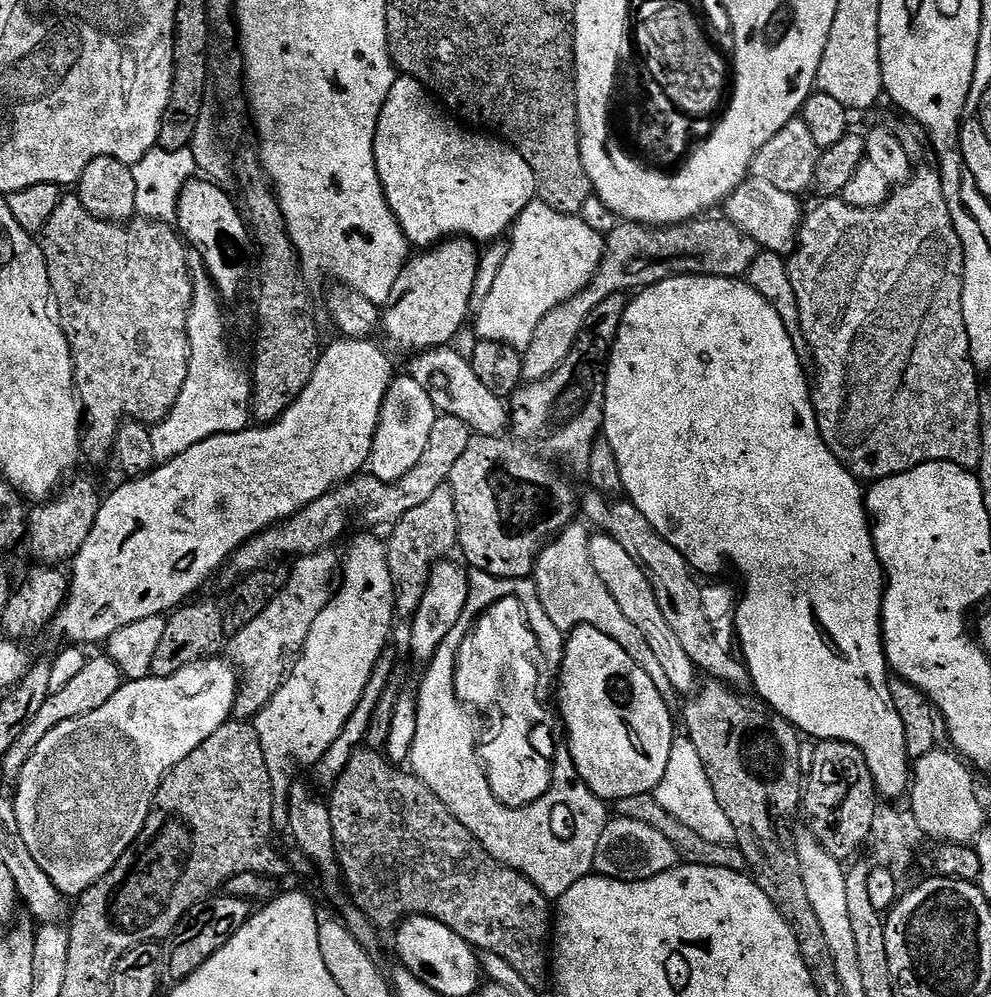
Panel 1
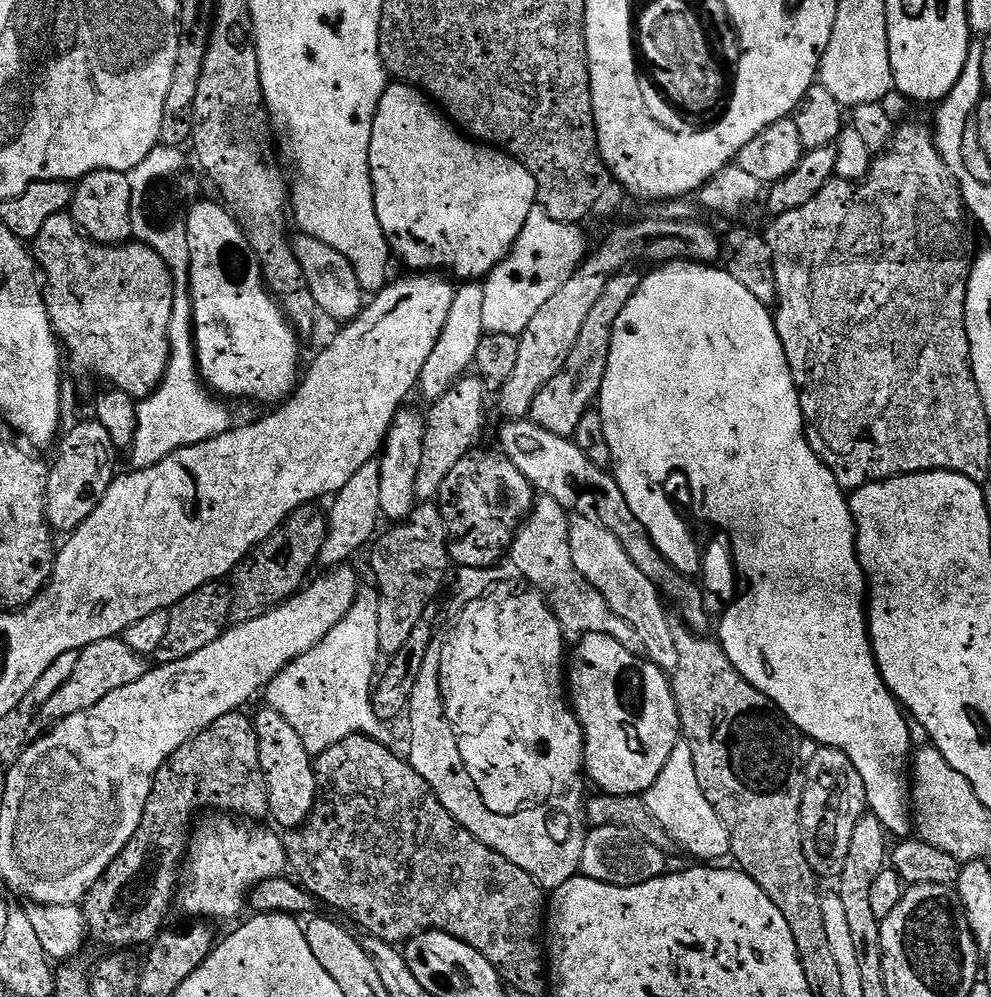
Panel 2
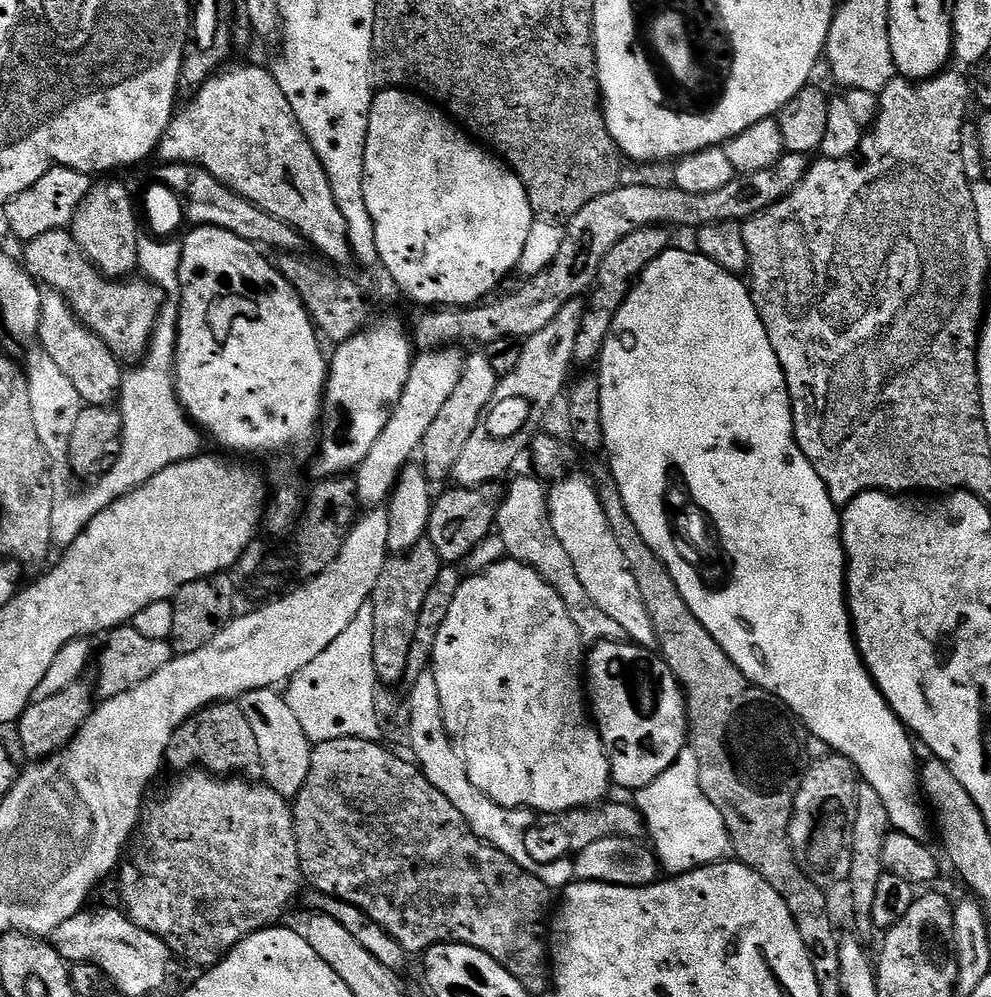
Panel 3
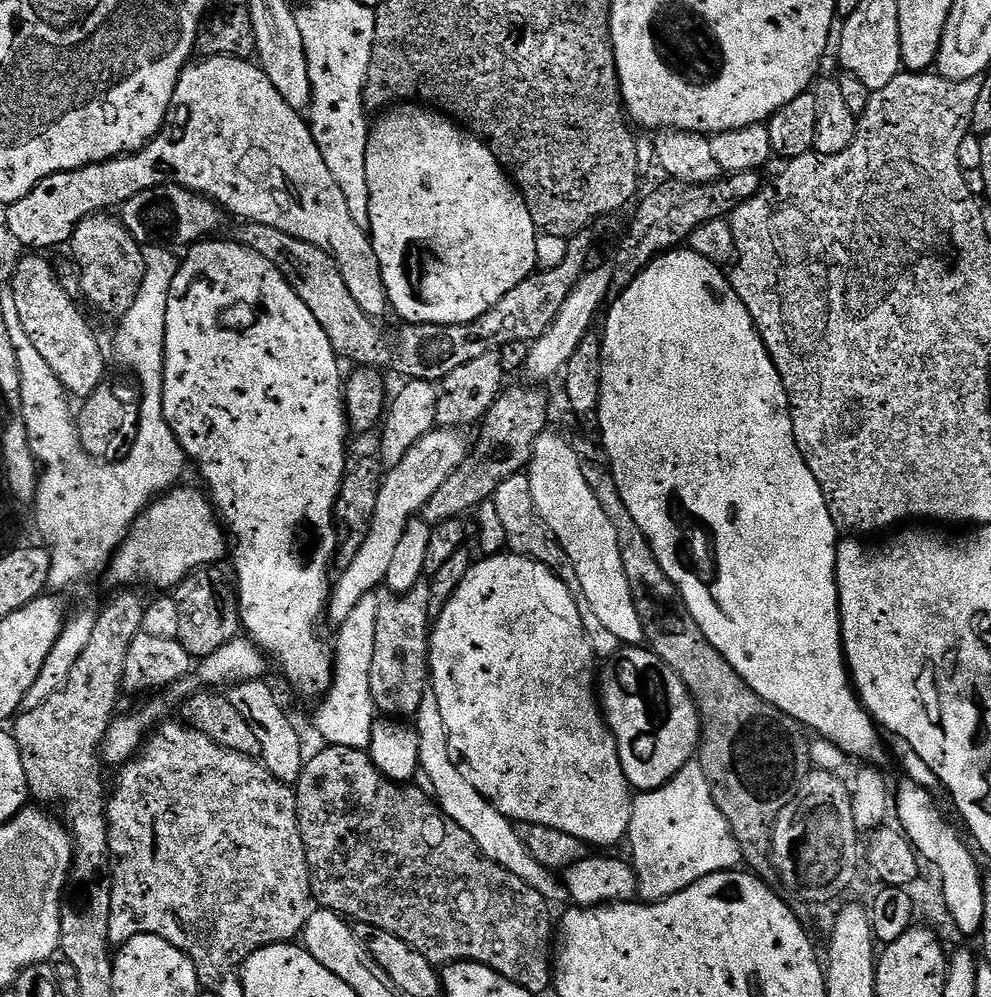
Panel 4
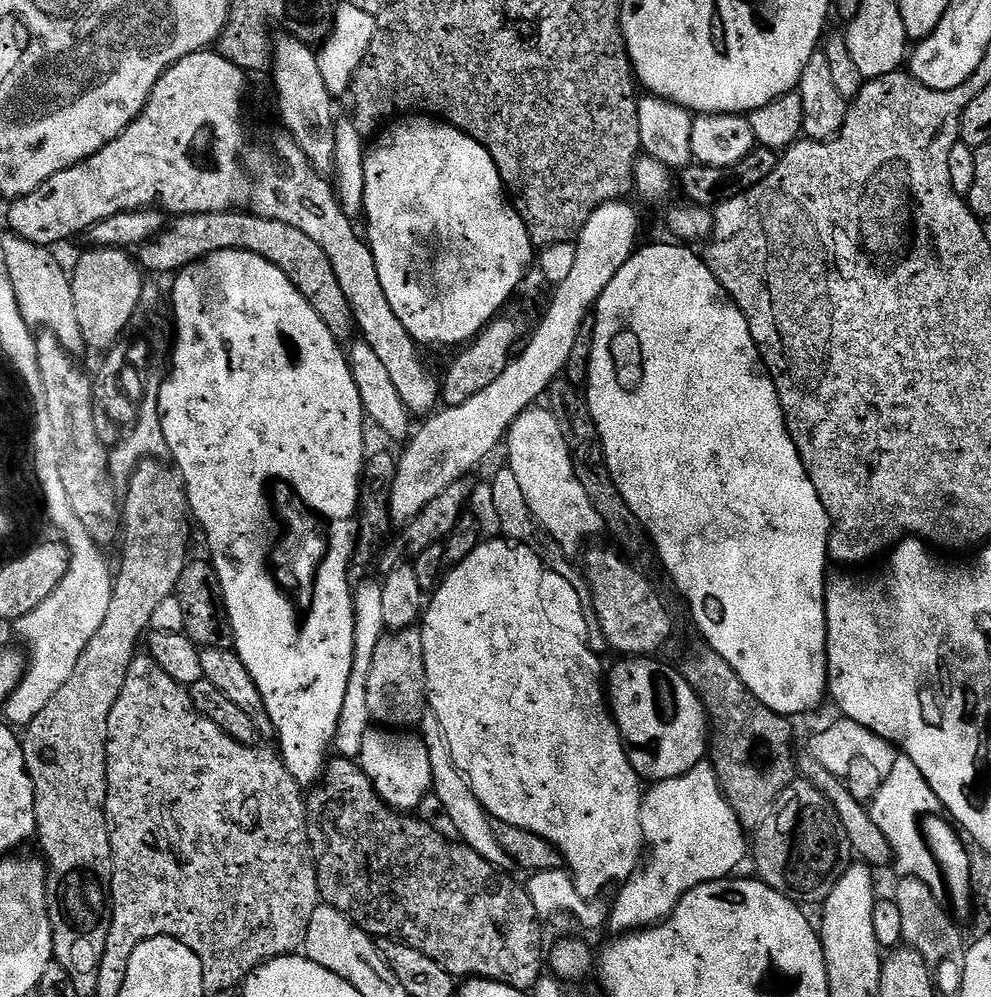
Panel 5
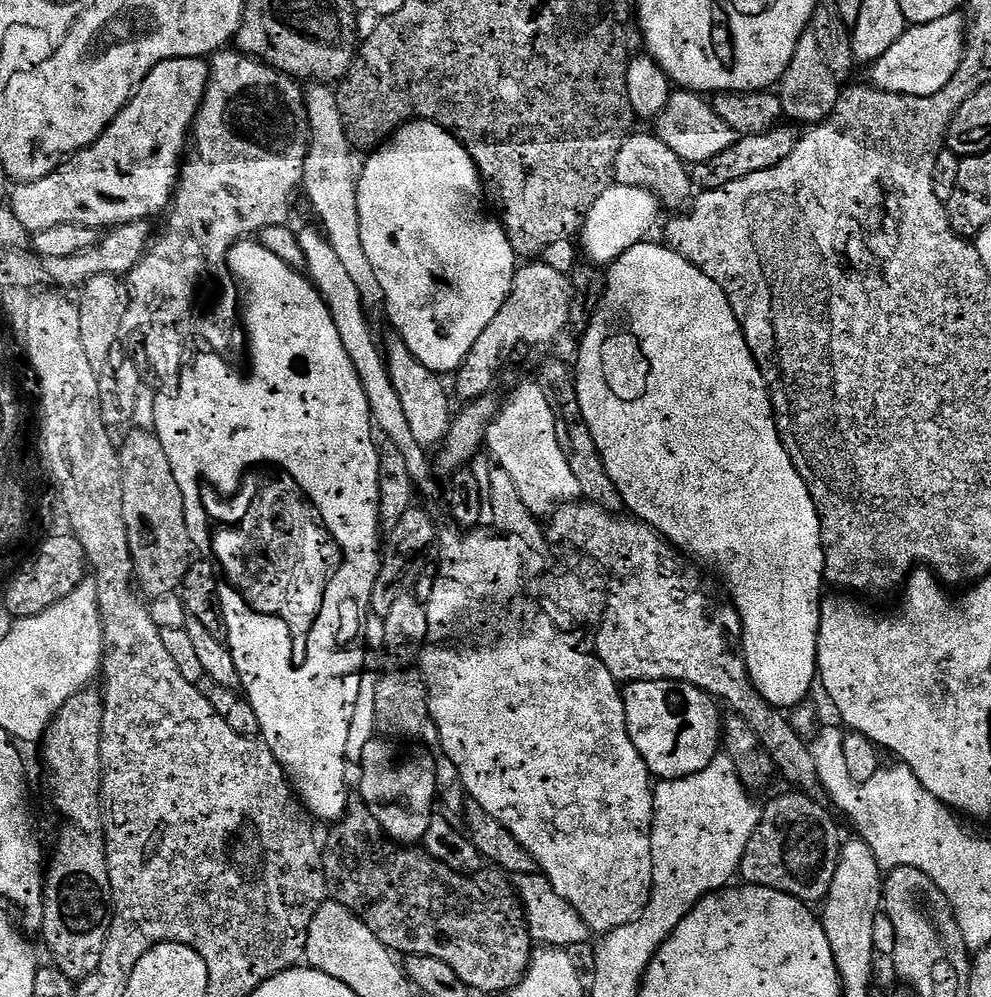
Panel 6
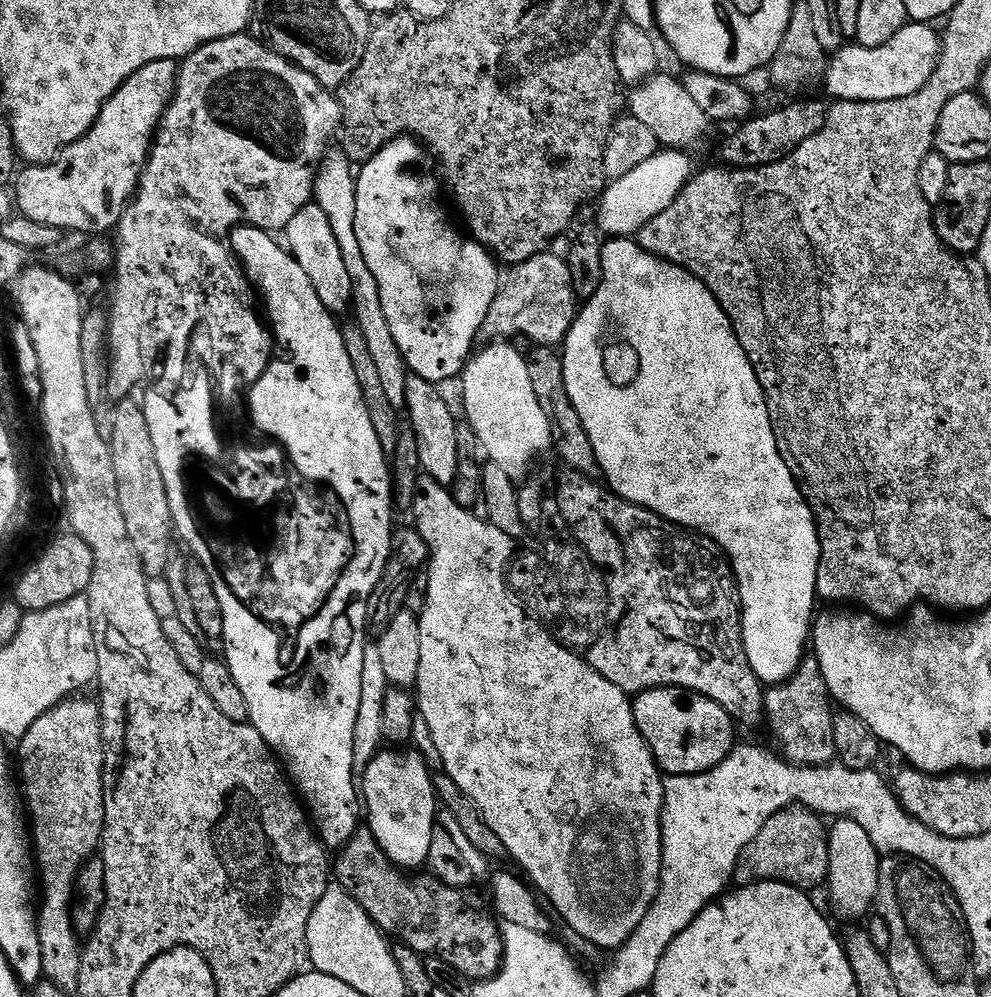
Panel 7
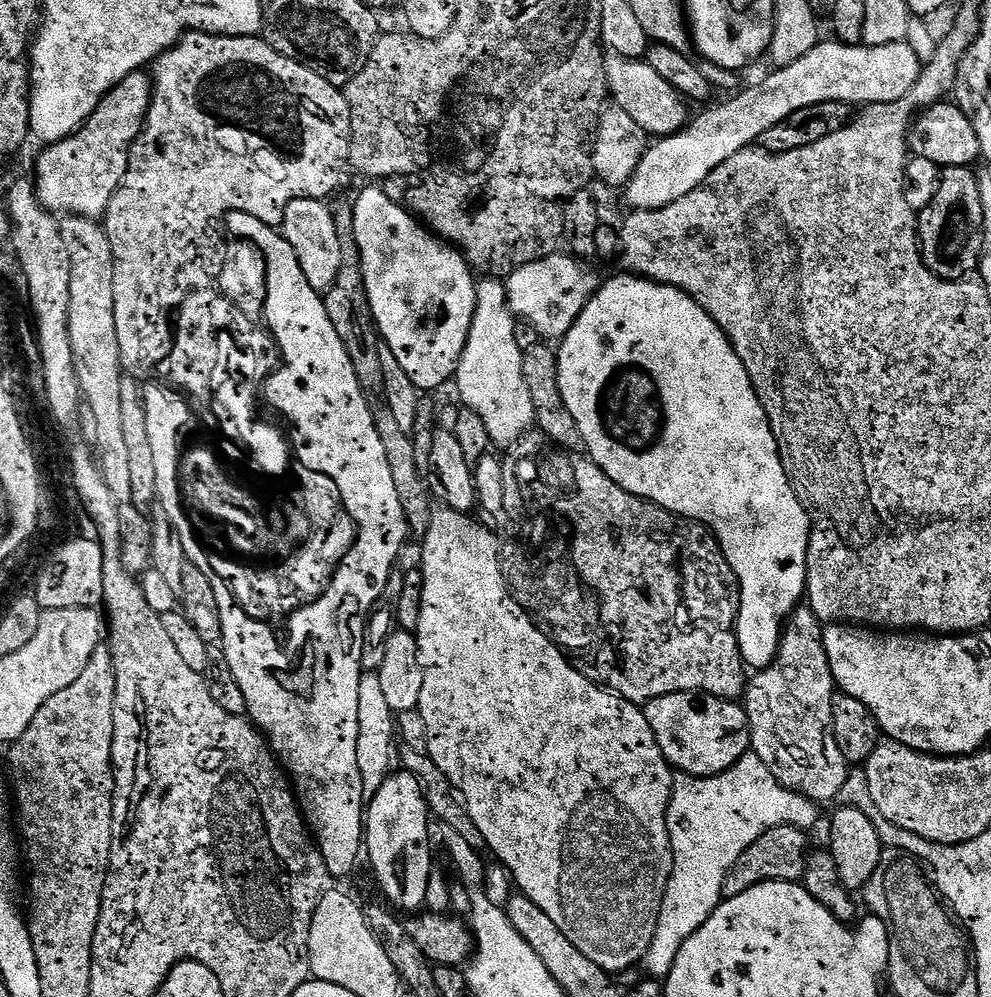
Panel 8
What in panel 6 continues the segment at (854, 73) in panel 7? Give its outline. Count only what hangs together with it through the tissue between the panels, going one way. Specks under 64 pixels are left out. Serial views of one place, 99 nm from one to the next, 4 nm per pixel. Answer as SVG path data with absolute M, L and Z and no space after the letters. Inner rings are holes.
M955 11L946 18L938 18L938 22L917 24L905 30L902 38L871 65L871 83L883 92L897 92L903 96L929 96L941 92L950 78L954 78L964 57L966 20L960 15Z

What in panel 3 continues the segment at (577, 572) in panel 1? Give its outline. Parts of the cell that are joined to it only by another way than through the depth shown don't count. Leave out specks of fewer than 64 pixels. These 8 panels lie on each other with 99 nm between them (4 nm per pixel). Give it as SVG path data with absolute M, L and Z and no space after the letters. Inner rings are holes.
M535 475L520 476L509 486L508 493L499 501L494 528L505 543L507 555L533 568L560 595L570 618L580 627L585 637L600 636L596 638L604 642L619 641L624 636L622 626L618 626L618 622L602 614L582 590L582 584L578 582L577 575L574 574L570 558L566 550L562 550L562 542L558 542L558 538L552 532L548 521L546 490L539 483L541 484L541 481Z

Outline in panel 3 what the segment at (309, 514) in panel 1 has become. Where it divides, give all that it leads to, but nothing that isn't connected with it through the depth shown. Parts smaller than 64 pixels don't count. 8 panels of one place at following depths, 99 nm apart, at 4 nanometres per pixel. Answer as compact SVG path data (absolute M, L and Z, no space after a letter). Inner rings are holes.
M469 355L464 362L464 370L460 373L458 382L446 398L446 404L442 410L438 410L438 416L434 422L430 422L430 430L426 430L422 441L422 467L429 481L448 480L454 468L454 462L458 460L458 454L462 454L462 446L470 442L470 434L474 434L474 426L478 426L480 416L484 413L484 407L490 402L494 394L498 377L494 370L490 370L490 362L487 355Z

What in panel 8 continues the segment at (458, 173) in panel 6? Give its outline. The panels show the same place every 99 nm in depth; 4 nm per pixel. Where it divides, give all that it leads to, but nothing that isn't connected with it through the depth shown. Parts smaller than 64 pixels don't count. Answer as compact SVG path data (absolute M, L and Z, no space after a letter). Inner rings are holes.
M372 186L376 188L368 188L360 196L360 201L356 204L356 217L350 221L350 227L356 237L356 244L362 253L362 263L364 265L364 280L368 283L368 303L372 305L372 316L376 320L377 329L385 341L389 345L396 346L399 340L424 340L424 348L420 344L412 344L403 352L396 352L398 362L404 364L406 374L413 376L413 379L419 380L421 385L424 384L444 384L453 379L456 375L456 367L460 364L460 360L464 357L464 347L468 341L470 334L470 326L474 322L474 314L476 313L476 287L478 285L477 277L472 277L474 273L473 265L469 264L464 258L464 253L458 248L452 247L447 240L441 240L435 232L429 230L407 207L404 208L400 204L395 204L386 193L383 187Z

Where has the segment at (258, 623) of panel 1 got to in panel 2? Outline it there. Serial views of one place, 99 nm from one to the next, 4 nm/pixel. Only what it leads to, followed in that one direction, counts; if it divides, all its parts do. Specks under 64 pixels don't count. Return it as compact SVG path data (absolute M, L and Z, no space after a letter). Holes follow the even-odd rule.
M379 459L366 462L346 486L337 492L331 501L332 512L327 513L328 517L328 537L322 546L322 554L318 561L319 567L324 570L331 570L347 565L348 560L359 548L367 549L370 541L377 535L376 527L382 524L380 515L380 503L382 491L382 474L380 473ZM376 532L376 533L375 533ZM373 535L373 536L372 536ZM372 536L372 537L371 537ZM369 539L369 540L368 540Z

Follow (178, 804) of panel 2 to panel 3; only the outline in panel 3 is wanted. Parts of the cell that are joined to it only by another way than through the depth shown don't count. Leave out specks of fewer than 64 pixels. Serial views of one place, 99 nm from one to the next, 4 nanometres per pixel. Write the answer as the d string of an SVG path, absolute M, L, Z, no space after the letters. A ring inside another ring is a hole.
M236 702L211 704L178 726L178 730L174 730L174 738L170 738L166 757L167 767L177 768L177 773L200 769L221 778L248 774L244 772L253 771L258 762L253 731Z

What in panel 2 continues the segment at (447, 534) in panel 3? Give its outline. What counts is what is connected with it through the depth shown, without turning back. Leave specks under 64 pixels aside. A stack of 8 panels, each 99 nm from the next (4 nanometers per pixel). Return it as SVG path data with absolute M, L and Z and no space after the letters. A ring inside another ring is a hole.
M473 450L450 470L438 497L448 531L448 554L453 565L494 568L505 559L520 525L532 513L534 489L522 470L499 451Z

